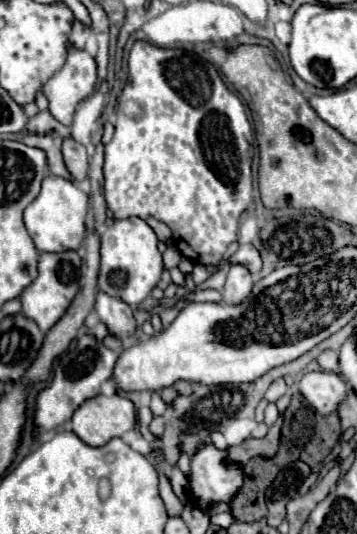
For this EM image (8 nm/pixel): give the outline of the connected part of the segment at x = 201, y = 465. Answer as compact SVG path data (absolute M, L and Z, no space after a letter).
M206 443L200 451L192 457L192 481L190 491L194 501L202 507L208 507L216 501L228 501L236 489L242 485L242 469L238 465L226 467L224 465L226 451L216 449L214 445Z

